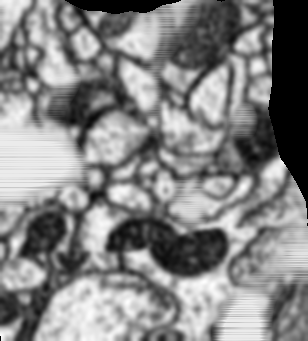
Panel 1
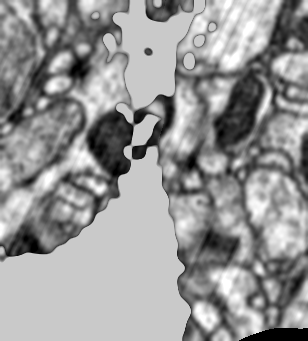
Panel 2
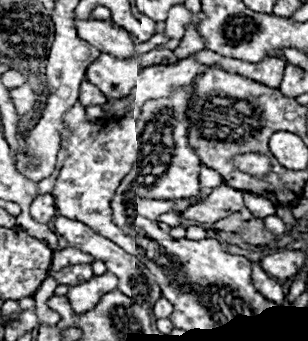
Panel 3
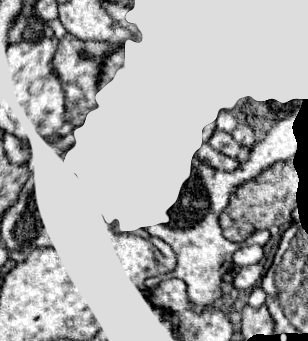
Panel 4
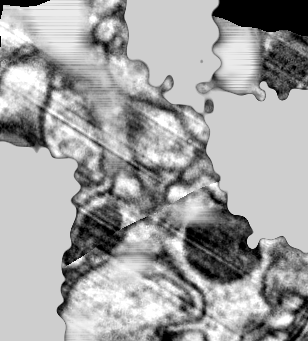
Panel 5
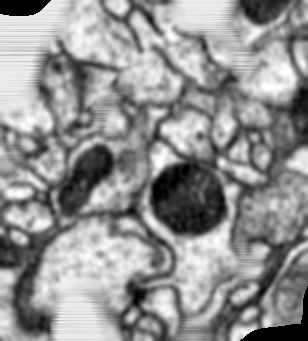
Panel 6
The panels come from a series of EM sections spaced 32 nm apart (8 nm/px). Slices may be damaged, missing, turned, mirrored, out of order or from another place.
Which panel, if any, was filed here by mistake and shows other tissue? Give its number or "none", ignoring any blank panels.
3

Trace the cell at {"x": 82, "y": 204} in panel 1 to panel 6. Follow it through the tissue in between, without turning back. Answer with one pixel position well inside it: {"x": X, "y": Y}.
{"x": 115, "y": 121}

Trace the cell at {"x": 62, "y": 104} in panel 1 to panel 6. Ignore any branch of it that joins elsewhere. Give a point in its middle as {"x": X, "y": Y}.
{"x": 57, "y": 78}

